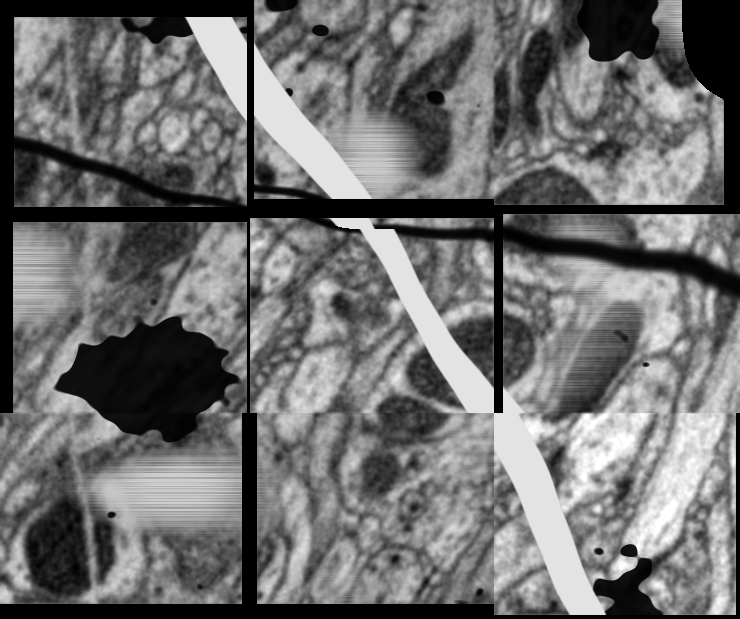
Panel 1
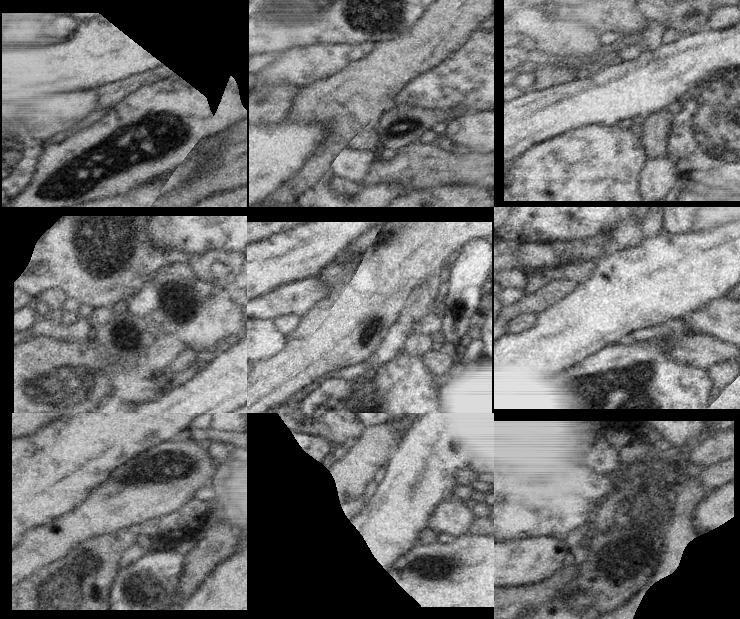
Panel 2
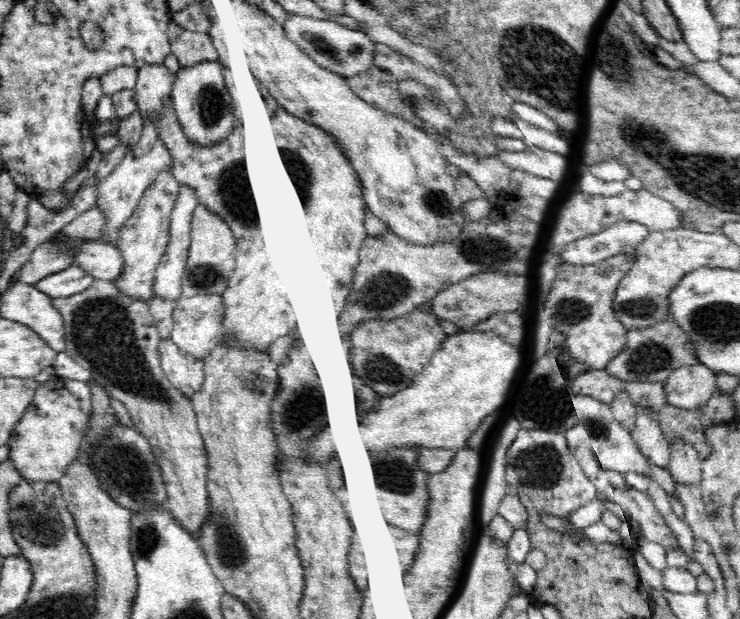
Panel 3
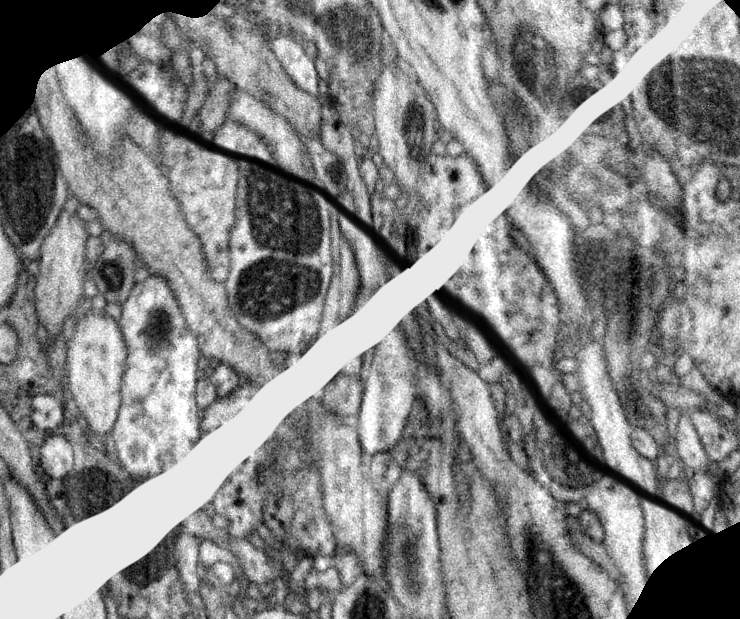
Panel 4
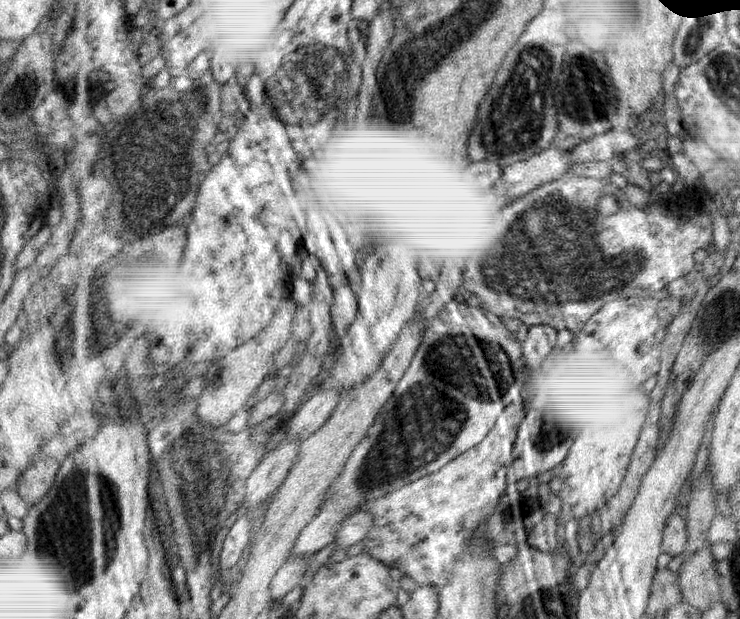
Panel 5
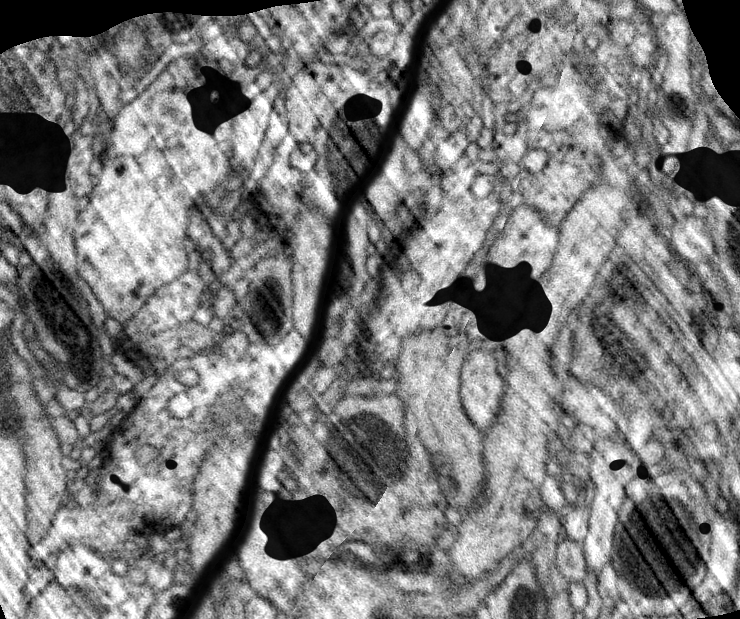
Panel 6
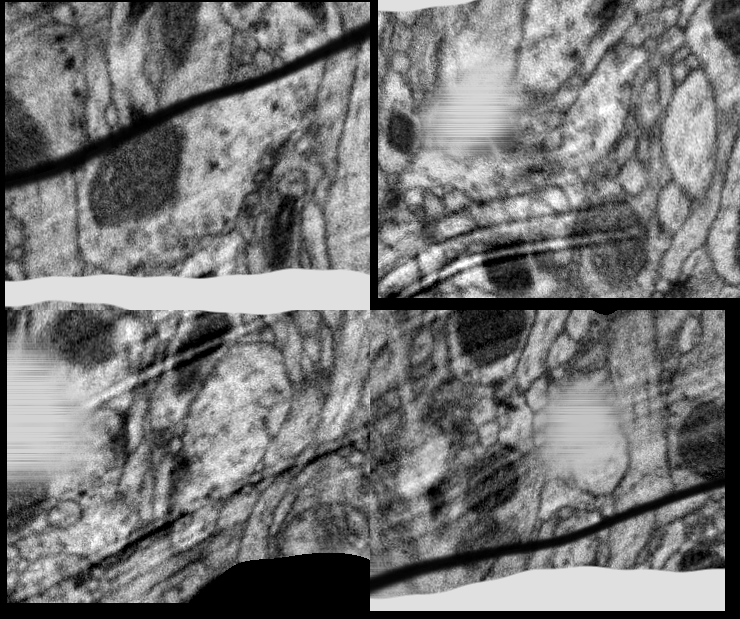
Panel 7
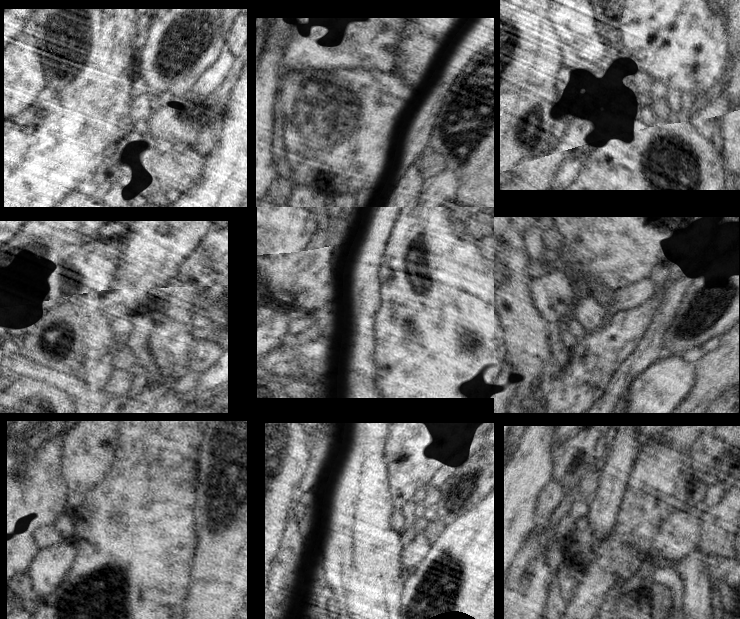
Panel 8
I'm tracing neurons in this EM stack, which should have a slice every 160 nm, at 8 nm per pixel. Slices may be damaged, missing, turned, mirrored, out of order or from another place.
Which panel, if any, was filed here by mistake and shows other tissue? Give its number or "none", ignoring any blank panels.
3

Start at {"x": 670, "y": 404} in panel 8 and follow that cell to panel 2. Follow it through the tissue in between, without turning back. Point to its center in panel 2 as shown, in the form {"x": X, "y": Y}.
{"x": 484, "y": 132}

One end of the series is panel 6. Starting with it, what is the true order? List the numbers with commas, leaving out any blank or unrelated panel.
6, 7, 1, 5, 4, 2, 8

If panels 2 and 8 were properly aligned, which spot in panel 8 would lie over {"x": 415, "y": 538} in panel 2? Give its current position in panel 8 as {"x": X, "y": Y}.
{"x": 392, "y": 613}

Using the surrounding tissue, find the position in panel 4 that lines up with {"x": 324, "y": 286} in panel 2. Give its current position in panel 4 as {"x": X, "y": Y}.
{"x": 421, "y": 524}

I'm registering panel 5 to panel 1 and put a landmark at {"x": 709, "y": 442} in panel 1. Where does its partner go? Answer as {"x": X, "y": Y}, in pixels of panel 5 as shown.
{"x": 674, "y": 504}

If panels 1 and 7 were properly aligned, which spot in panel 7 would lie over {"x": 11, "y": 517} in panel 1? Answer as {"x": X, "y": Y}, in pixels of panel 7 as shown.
{"x": 455, "y": 234}

